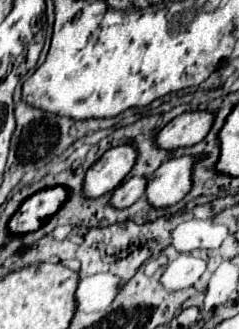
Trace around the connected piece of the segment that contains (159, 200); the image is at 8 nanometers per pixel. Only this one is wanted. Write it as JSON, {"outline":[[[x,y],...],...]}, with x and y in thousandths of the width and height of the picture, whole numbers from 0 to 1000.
{"outline":[[[791,471],[724,477],[615,538],[607,605],[632,629],[690,635],[757,611],[799,574],[799,508],[816,483]]]}

